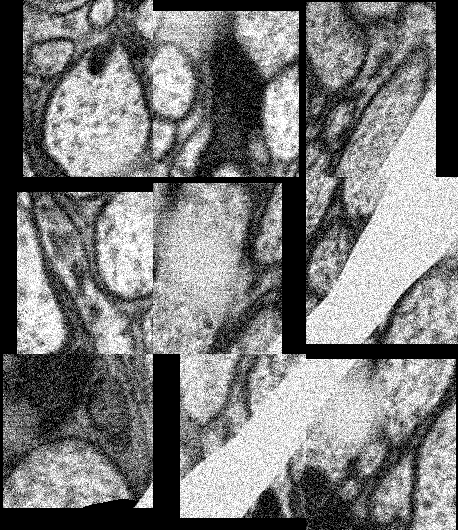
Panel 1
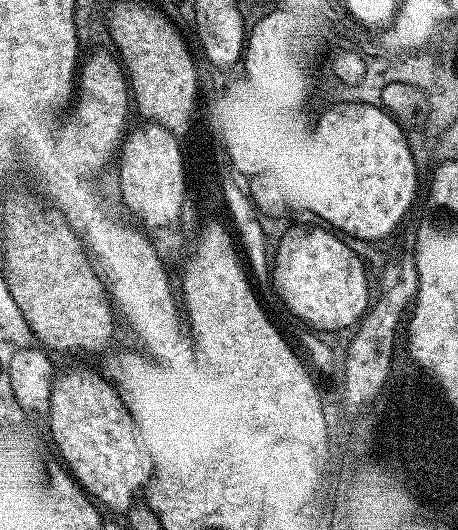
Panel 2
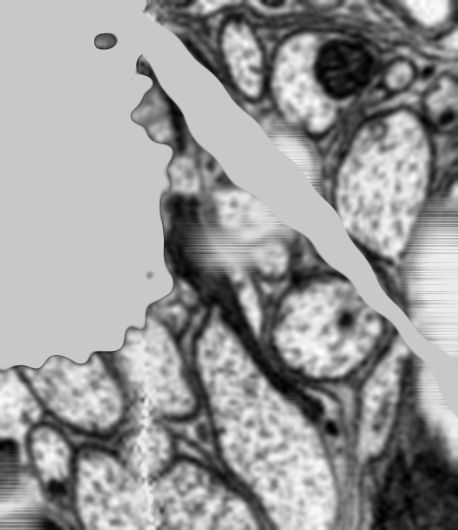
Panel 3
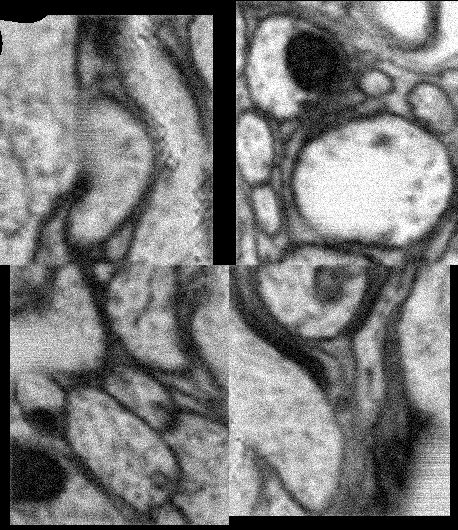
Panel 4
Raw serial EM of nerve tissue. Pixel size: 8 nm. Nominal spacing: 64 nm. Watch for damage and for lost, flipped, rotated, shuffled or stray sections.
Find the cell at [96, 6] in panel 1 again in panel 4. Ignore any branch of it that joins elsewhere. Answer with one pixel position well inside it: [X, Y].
[376, 85]

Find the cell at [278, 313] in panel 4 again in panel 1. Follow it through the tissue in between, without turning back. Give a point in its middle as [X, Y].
[139, 240]

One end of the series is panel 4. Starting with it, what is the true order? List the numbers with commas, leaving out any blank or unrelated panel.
4, 3, 2, 1

